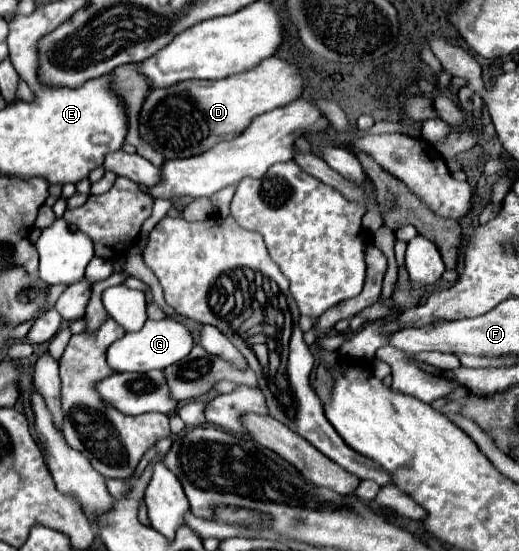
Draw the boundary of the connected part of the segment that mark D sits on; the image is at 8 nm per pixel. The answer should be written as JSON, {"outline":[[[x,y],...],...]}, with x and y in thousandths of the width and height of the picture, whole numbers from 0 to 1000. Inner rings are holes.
{"outline":[[[514,103],[495,122],[418,147],[364,147],[291,165],[268,205],[268,245],[318,289],[372,285],[434,249],[461,245],[487,212],[568,183],[584,165],[576,125],[538,103]]]}

